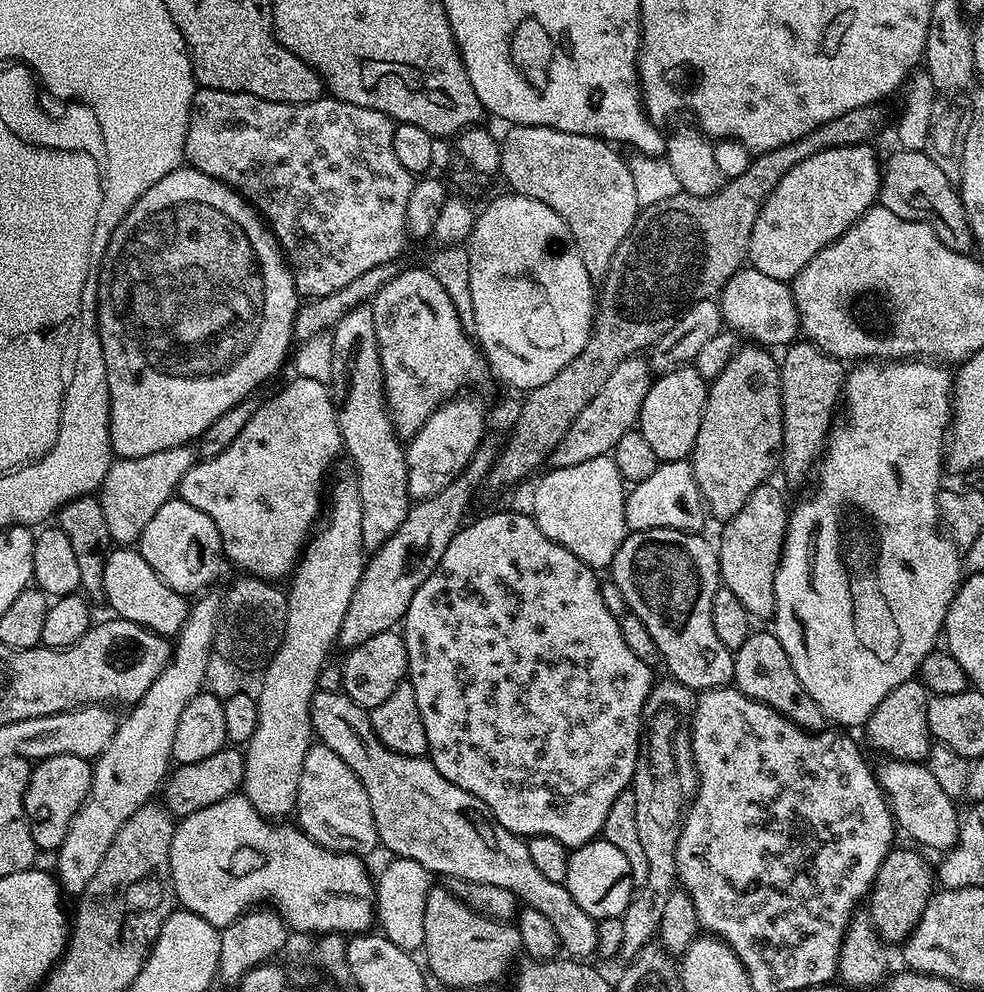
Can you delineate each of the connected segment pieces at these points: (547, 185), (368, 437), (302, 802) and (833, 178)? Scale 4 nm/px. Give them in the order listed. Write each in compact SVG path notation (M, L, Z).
M517 124L507 130L509 132L500 140L499 175L504 176L505 182L512 187L509 189L515 195L534 198L550 206L550 210L554 210L558 218L568 223L568 229L581 253L586 270L593 281L603 281L605 274L608 273L612 255L618 250L618 246L622 246L622 242L634 226L636 217L642 211L629 163L620 158L615 152L617 149L609 141L599 136L574 134L533 124Z
M363 303L350 310L342 317L334 328L337 341L345 340L352 347L352 369L348 372L348 393L344 396L344 408L339 409L340 438L345 453L352 455L356 463L354 479L356 489L360 492L362 502L362 542L365 549L380 548L398 526L402 526L402 518L406 518L410 507L408 494L408 467L406 466L405 445L401 437L397 436L387 404L384 402L384 372L381 370L380 347L374 330L374 314L371 303Z
M309 747L300 775L294 816L300 831L329 852L355 854L364 858L367 852L378 848L376 823L368 795L352 769L347 768L329 748Z
M871 143L845 144L842 148L827 148L794 166L774 186L760 208L750 234L748 260L751 267L775 280L791 282L804 267L828 244L834 243L856 220L861 219L868 209L877 203L880 195L881 161L876 161L876 152Z

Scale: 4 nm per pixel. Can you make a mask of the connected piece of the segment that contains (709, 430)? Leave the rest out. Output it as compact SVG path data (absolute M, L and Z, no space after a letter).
M748 342L743 346L737 347L736 353L730 358L728 365L722 370L722 374L718 374L711 383L708 384L708 397L704 403L704 413L702 414L702 426L698 426L698 438L692 447L690 463L692 465L692 473L698 482L700 492L704 496L704 502L709 513L712 512L720 519L720 522L731 520L734 514L738 514L738 510L742 510L742 506L746 506L746 502L750 498L750 494L754 494L754 490L758 490L760 484L765 483L769 479L768 476L772 471L777 471L778 465L782 460L782 449L784 446L784 419L782 418L782 394L780 393L780 366L777 357L772 357L773 353L767 347L757 346L755 343Z

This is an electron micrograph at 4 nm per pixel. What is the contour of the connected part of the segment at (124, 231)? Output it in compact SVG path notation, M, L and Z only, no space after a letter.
M191 166L175 168L170 174L166 174L166 178L154 182L154 186L150 186L150 190L146 190L146 194L138 198L136 205L124 215L122 222L114 230L100 269L100 298L96 318L110 390L110 438L113 453L125 460L133 460L158 450L192 444L197 438L203 437L216 419L236 403L251 397L259 384L266 383L283 366L287 356L289 359L290 349L294 344L292 327L297 307L298 293L292 269L280 245L276 243L276 237L266 227L256 209L239 192Z

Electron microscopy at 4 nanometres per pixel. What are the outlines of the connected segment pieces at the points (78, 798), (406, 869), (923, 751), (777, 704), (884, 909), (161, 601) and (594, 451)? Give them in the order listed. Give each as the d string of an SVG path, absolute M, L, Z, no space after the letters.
M70 754L51 756L39 761L31 769L28 777L28 789L24 795L24 812L28 816L30 834L34 838L37 849L60 849L62 842L66 838L66 830L70 830L70 821L74 818L74 814L80 811L80 807L84 805L84 799L88 797L88 792L92 788L92 770L93 765L85 757L71 756Z
M389 859L374 886L374 916L381 933L404 951L417 951L423 947L425 904L433 887L433 875L413 859Z
M913 678L902 682L902 686L894 686L894 690L890 690L890 694L886 694L882 702L878 702L874 714L870 714L866 725L869 742L878 751L884 752L880 754L894 760L927 761L930 747L929 699L929 690L926 685L920 683L919 679Z
M753 631L742 642L742 646L734 649L732 658L734 687L752 700L770 706L775 712L780 712L805 732L818 732L825 727L826 721L822 710L818 710L818 702L806 694L802 682L798 682L798 674L794 674L794 666L790 666L790 658L786 650L782 650L782 642L771 631Z
M893 847L888 857L882 862L876 875L876 882L872 885L866 900L866 905L868 904L866 915L872 921L872 927L876 929L881 940L885 942L907 940L914 926L918 926L922 918L922 910L926 910L934 894L933 869L931 872L927 862L915 852L917 849L912 848Z
M116 546L109 551L104 562L104 587L102 596L108 599L115 615L122 620L140 624L159 636L172 638L186 622L189 601L178 594L144 560L144 555L135 547Z
M632 356L620 362L614 373L606 378L605 385L599 388L598 394L586 404L581 414L575 416L574 422L549 456L551 465L555 468L576 466L611 453L621 436L631 431L639 421L642 402L652 382L652 368L645 357Z

